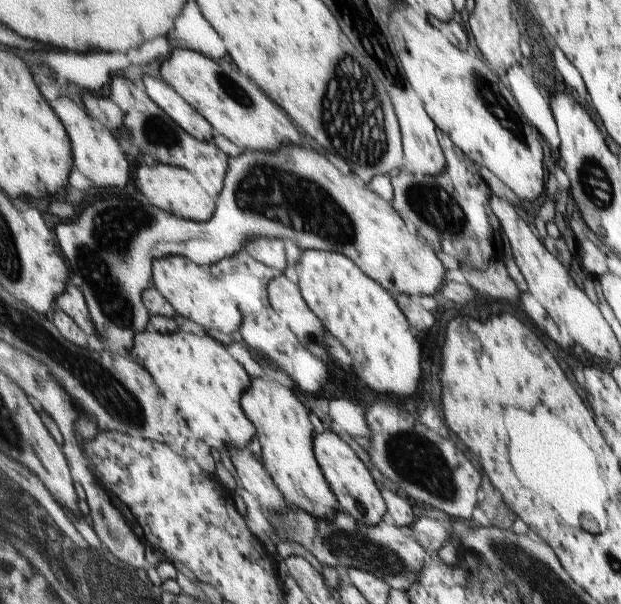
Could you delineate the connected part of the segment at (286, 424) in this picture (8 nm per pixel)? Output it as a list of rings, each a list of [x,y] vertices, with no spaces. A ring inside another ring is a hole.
[[[266,375],[253,378],[242,404],[258,426],[262,449],[260,460],[287,504],[303,508],[316,518],[334,517],[340,511],[339,504],[313,453],[313,425],[309,421],[307,407],[297,399],[291,388],[283,387]]]

